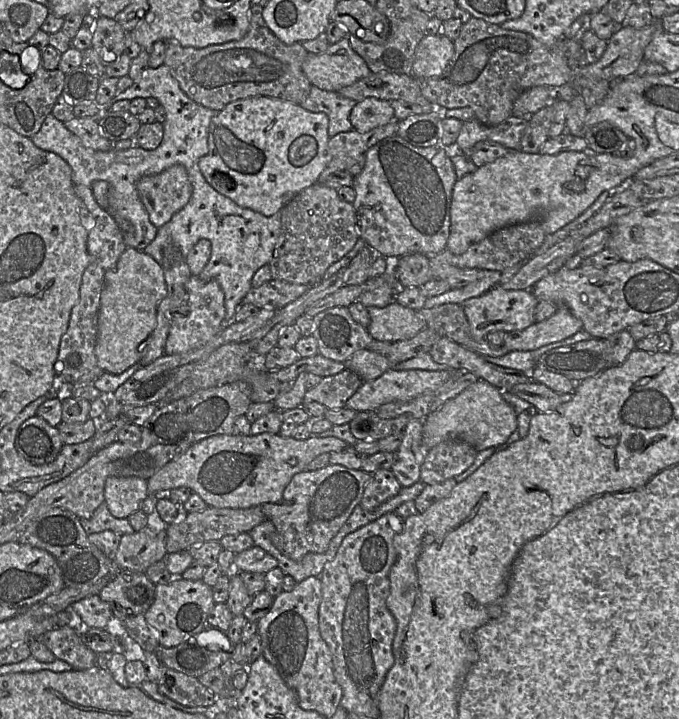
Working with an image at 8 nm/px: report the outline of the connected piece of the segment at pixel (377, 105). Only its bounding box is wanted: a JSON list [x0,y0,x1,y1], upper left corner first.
[349,97,396,133]

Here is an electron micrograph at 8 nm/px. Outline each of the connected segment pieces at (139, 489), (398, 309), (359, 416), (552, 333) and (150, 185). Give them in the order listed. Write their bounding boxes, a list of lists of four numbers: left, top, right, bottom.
[[104,476,147,518],[366,299,427,341],[349,411,411,441],[503,305,583,352],[136,164,193,228]]

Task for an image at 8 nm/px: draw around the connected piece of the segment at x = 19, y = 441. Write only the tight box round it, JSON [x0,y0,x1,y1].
[15,415,63,465]

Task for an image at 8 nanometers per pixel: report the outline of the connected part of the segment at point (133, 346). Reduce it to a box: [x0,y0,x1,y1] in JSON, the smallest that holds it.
[94,247,166,374]

